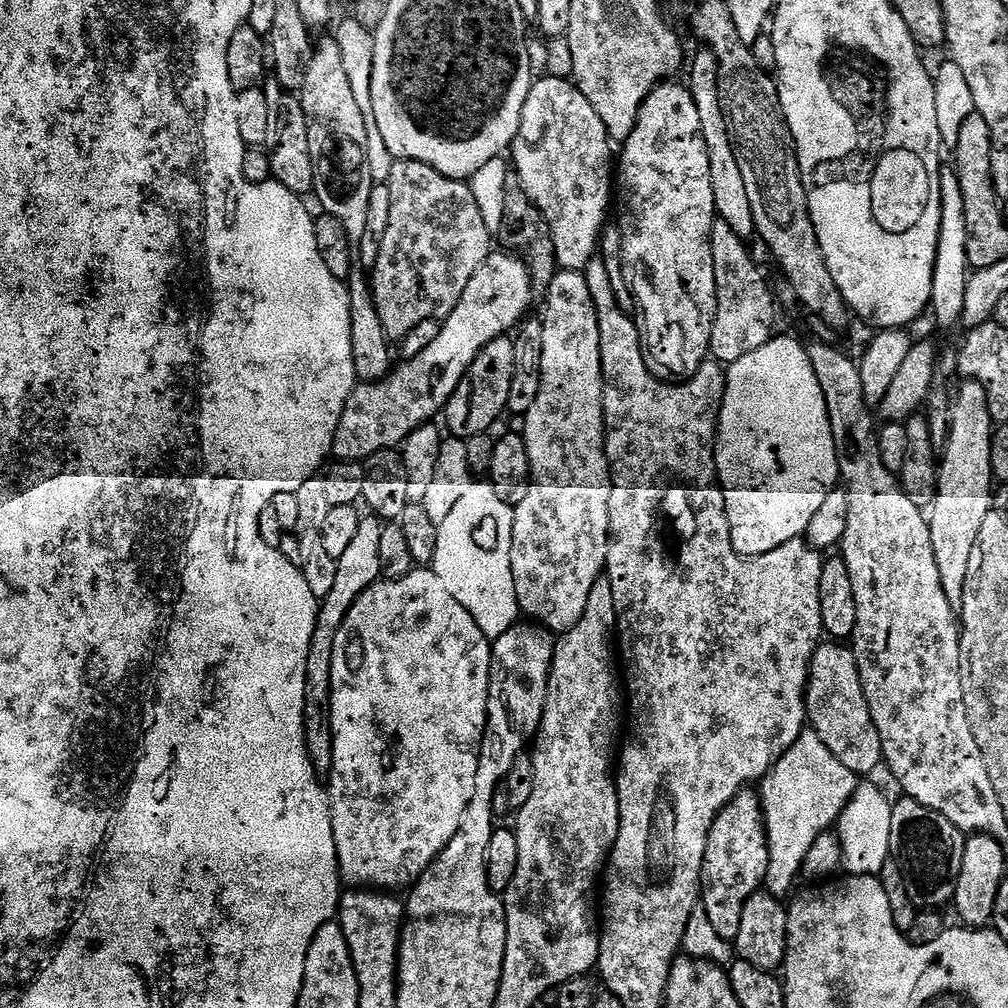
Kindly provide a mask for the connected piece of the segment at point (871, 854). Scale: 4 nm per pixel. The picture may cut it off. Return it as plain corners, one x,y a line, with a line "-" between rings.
861,783
850,802
842,810
835,835
840,837
840,845
844,851
842,865
845,873
853,876
879,877
887,864
890,863
890,818
892,817
891,799
884,797
884,792
876,784

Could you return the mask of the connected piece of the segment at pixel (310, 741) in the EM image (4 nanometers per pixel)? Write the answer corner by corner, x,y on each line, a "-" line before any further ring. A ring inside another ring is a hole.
363,517
346,554
336,561
338,575
334,587
319,605
314,626
314,638
310,642
310,654
306,658
306,702
304,703
304,737
308,757
317,772
331,773
334,762
334,738
332,737
332,651
334,638
354,603
365,590
381,579
378,550
382,543
382,524
377,517

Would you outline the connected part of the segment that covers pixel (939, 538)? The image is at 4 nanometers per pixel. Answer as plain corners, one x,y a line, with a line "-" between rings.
964,380
960,393
951,401
951,423
948,425
948,440
944,444
939,461
940,477
936,483
936,496
930,505
928,525
930,542
934,542
934,558
938,558
938,574
942,578
942,590
950,600
950,606
958,610
966,590
966,574
970,574
970,554
974,554
974,542
982,530
982,521
994,508
994,477
992,474
992,434
994,421
988,409
986,390
978,382

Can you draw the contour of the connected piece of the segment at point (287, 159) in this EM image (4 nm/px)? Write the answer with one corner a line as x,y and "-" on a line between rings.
275,76
267,77
262,87
266,98
266,142
263,147
270,162
272,177
296,195
309,195
313,186
313,162
310,158
305,111
302,110
299,97
282,87

